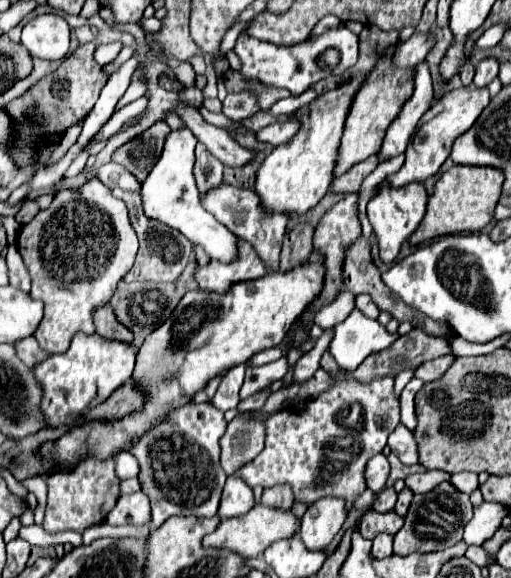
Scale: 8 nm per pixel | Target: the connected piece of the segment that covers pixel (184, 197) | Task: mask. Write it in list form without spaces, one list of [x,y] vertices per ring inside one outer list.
[[[188,128],[172,130],[166,136],[166,144],[162,150],[160,160],[150,170],[148,178],[142,184],[142,202],[146,216],[160,220],[168,226],[174,226],[182,234],[186,234],[188,240],[194,244],[200,244],[204,252],[212,260],[220,262],[232,262],[238,256],[238,236],[232,234],[226,226],[222,226],[212,214],[208,214],[198,198],[198,188],[194,182],[194,146],[196,136]]]

